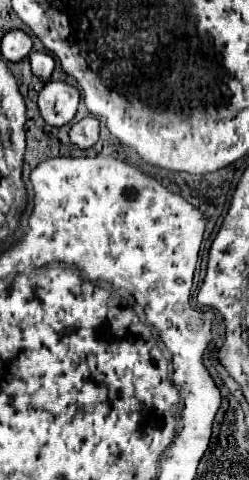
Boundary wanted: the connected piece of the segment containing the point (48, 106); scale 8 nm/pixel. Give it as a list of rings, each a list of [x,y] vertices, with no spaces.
[[[49,81],[37,99],[41,117],[53,125],[53,127],[63,127],[67,125],[75,113],[77,113],[77,105],[79,105],[79,91],[63,81]]]

